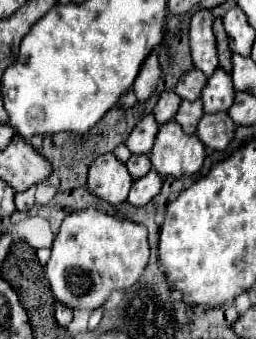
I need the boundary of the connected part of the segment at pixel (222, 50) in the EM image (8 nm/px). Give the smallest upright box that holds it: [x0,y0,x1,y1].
[213,19,231,73]

